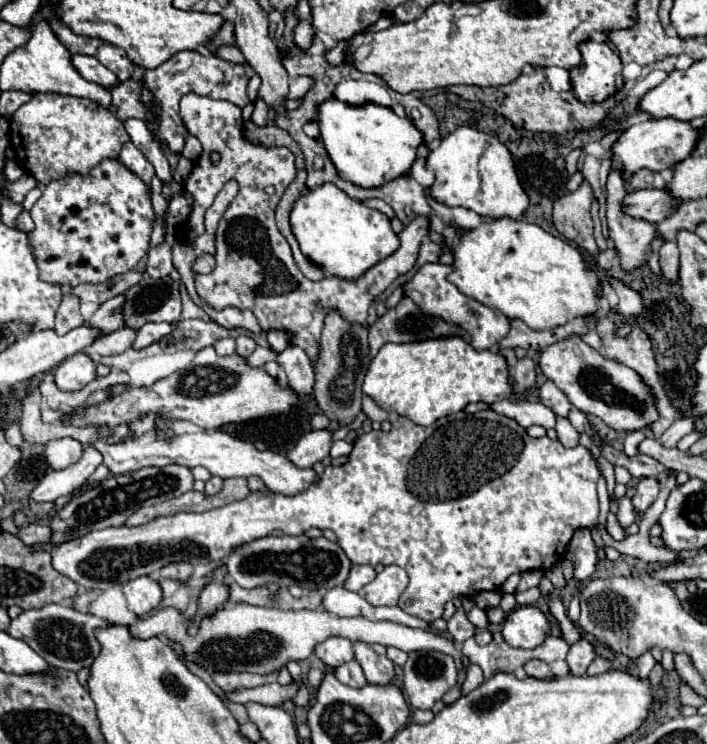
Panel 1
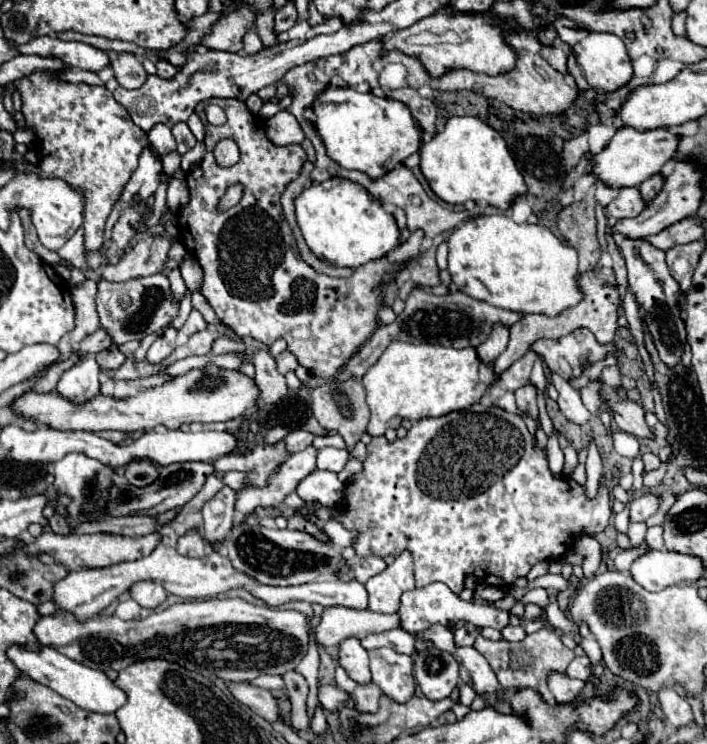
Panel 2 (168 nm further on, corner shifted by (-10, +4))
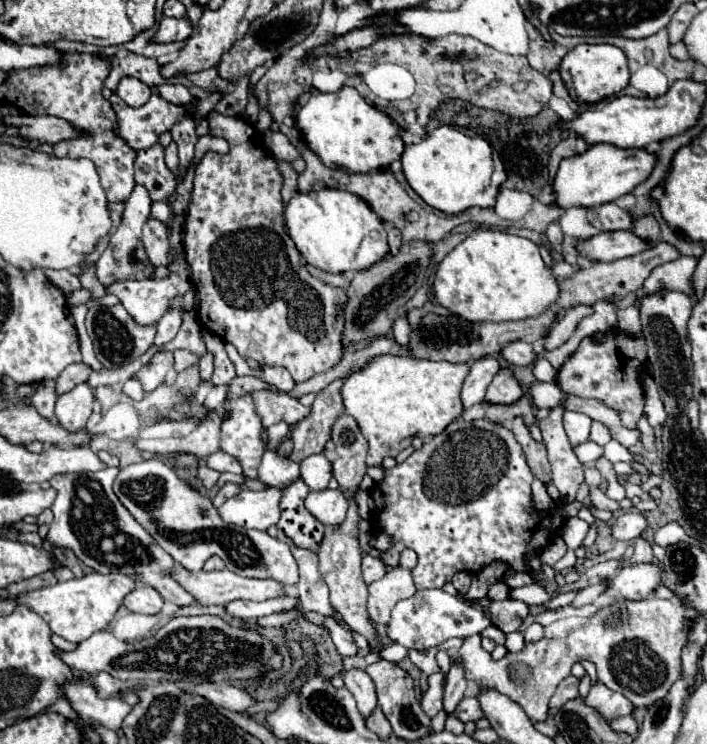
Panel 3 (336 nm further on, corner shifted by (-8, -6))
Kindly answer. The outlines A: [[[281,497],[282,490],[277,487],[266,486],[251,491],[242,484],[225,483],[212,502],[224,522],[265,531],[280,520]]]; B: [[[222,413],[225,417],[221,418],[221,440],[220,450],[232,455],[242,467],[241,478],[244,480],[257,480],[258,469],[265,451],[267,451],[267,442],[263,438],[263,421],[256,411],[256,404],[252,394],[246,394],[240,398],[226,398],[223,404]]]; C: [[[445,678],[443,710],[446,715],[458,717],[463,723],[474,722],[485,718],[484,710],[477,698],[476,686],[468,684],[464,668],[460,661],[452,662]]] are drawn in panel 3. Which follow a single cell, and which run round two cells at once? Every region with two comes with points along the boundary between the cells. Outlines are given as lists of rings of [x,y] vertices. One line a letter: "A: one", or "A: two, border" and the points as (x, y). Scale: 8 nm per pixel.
A: two, border (243, 490), (228, 498), (218, 508)
B: one
C: two, border (468, 685), (460, 700), (452, 714)

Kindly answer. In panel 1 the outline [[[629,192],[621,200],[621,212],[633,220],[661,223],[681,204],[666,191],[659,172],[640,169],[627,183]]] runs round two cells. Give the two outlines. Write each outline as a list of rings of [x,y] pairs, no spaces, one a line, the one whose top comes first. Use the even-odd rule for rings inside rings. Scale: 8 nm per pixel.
[[[640,169],[627,183],[628,190],[664,189],[666,181],[659,172],[652,172],[649,169]]]
[[[666,189],[629,190],[621,200],[621,212],[633,220],[661,223],[681,204]]]

